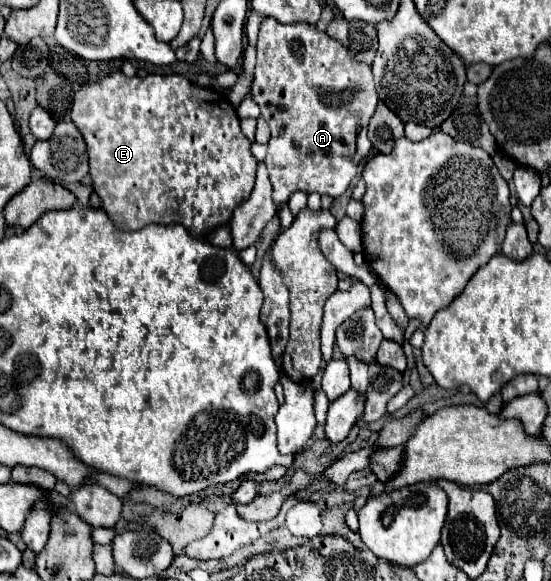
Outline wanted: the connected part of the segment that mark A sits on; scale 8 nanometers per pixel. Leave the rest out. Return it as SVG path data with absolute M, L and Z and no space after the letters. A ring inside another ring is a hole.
M264 18L262 24L260 24L260 32L258 32L258 44L256 44L256 52L258 52L258 58L256 58L256 70L254 70L254 82L252 82L252 88L250 88L250 96L252 100L260 106L260 112L262 112L262 118L268 122L270 126L270 142L268 142L268 154L266 154L266 168L270 172L270 182L272 182L272 188L274 188L274 204L276 204L276 212L280 212L282 204L288 202L290 194L292 192L318 192L318 194L328 194L332 198L340 196L346 192L346 188L350 186L350 182L356 178L358 174L358 166L364 158L368 158L370 150L372 150L372 144L366 136L366 128L368 128L368 120L370 116L374 114L376 110L376 104L378 104L378 96L376 96L376 88L374 88L374 74L372 74L372 68L368 64L362 64L354 58L350 58L348 50L338 44L338 40L334 40L332 36L328 36L326 32L318 30L316 26L310 28L310 24L280 24L278 20L274 18Z

